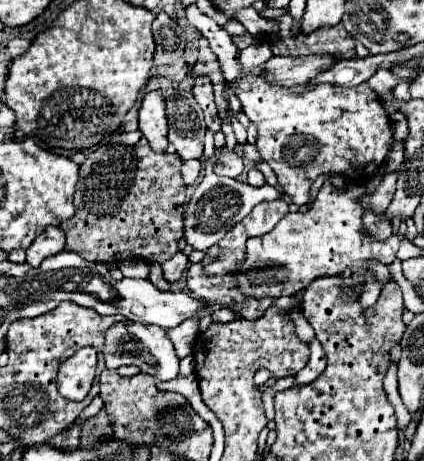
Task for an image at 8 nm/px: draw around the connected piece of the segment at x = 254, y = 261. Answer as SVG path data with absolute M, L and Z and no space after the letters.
M329 181L323 183L315 201L307 211L287 213L273 231L247 241L247 255L241 263L241 271L235 273L237 289L249 297L281 297L303 291L313 279L323 275L339 275L345 269L363 267L365 259L377 259L389 265L401 239L377 241L363 233L361 215L363 209L357 197L363 187L349 187L349 191L337 191Z

